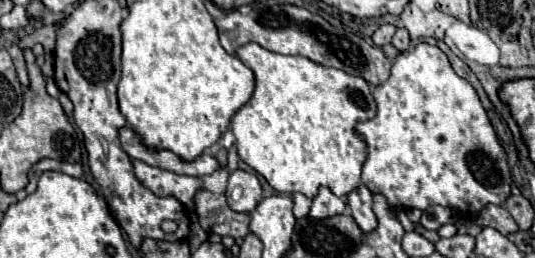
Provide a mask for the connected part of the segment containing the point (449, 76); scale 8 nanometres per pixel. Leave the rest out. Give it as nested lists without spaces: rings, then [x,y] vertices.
[[[421,42],[411,52],[399,52],[397,58],[393,60],[391,76],[381,86],[377,86],[373,90],[373,96],[375,96],[375,102],[377,102],[377,116],[373,120],[359,122],[355,126],[355,132],[365,140],[365,146],[367,146],[367,158],[363,162],[361,184],[365,184],[371,190],[371,194],[383,194],[385,200],[389,202],[389,206],[395,208],[395,210],[407,210],[407,208],[427,210],[433,204],[441,204],[441,206],[455,208],[465,218],[477,216],[477,212],[481,212],[487,206],[487,202],[489,204],[503,204],[507,200],[507,196],[511,194],[511,170],[509,170],[509,164],[507,164],[507,154],[505,154],[503,146],[497,140],[497,134],[495,134],[495,130],[489,122],[489,116],[487,116],[477,92],[473,90],[473,86],[467,80],[463,80],[461,76],[455,74],[455,70],[451,68],[447,56],[437,46]]]

